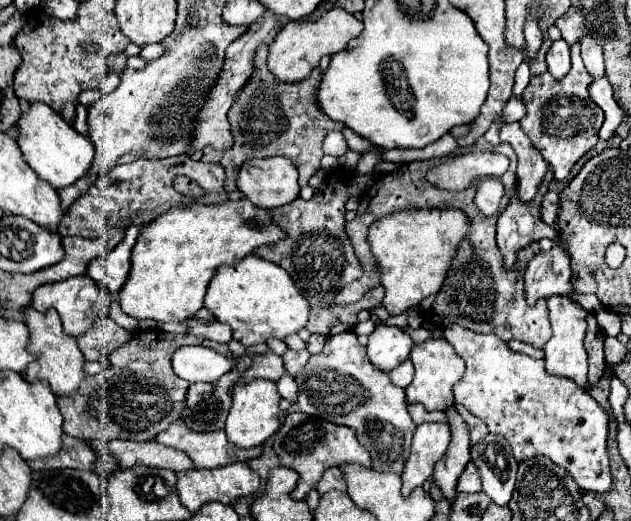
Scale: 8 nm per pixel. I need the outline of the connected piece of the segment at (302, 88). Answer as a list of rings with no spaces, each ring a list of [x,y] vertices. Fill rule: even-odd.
[[[266,45],[258,47],[256,59],[254,59],[254,75],[244,85],[244,89],[238,93],[238,99],[234,101],[234,107],[228,113],[228,119],[232,123],[232,135],[236,139],[234,147],[228,151],[216,151],[210,147],[204,149],[202,161],[224,165],[224,169],[226,169],[224,189],[226,191],[236,189],[238,171],[244,161],[250,161],[256,157],[274,157],[274,155],[292,159],[300,173],[298,183],[302,187],[308,185],[310,177],[320,169],[320,159],[324,157],[322,139],[330,131],[344,129],[344,123],[336,123],[336,121],[328,119],[324,115],[324,111],[320,111],[318,99],[316,99],[318,85],[322,79],[320,69],[316,69],[312,73],[312,77],[308,77],[306,81],[282,83],[270,73],[270,69],[266,65],[266,57],[268,57],[268,47]],[[254,95],[258,95],[258,97],[254,97]],[[246,133],[250,135],[250,141],[246,139]]]

